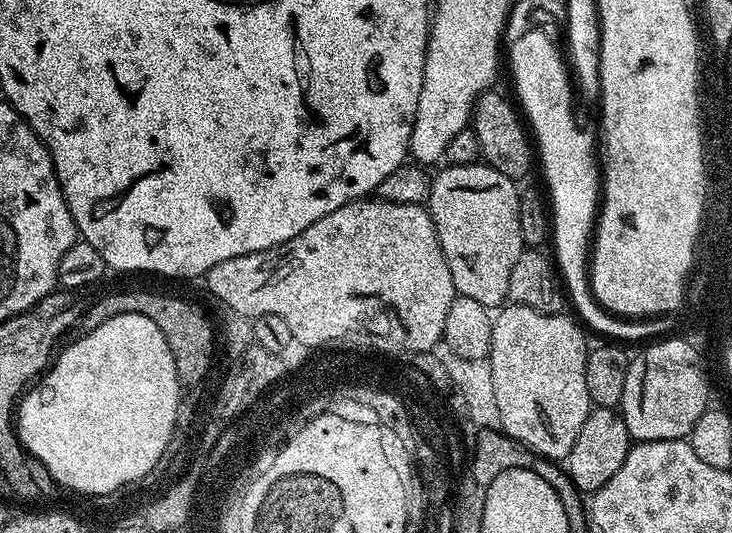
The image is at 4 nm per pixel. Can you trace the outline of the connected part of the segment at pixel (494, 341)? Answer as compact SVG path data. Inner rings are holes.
M509 303L495 313L486 357L494 378L498 414L502 414L500 428L511 440L526 445L531 452L557 462L567 461L574 442L578 442L578 434L582 434L588 413L594 407L586 390L586 358L590 344L584 341L585 329L573 320L568 314L539 312L530 306Z

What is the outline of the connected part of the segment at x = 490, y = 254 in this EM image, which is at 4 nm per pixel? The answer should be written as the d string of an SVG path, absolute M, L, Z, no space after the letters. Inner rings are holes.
M483 162L448 164L440 173L432 176L432 189L426 207L432 215L438 242L446 258L446 266L450 266L450 278L459 295L474 298L474 302L482 302L482 306L489 310L499 309L508 300L514 262L518 262L518 258L526 250L520 229L522 192L521 189L516 189L516 184L517 181L513 177L502 174Z

